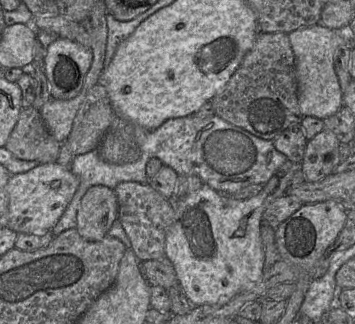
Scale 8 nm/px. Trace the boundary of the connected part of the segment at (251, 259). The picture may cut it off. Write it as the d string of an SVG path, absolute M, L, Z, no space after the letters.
M287 159L275 173L278 183L271 195L266 194L262 187L256 195L237 200L202 184L200 189L184 199L170 198L174 218L167 231L165 256L174 266L179 285L193 306L225 303L260 281L266 272L261 241L264 210L272 200L286 194L293 173L300 169L300 163Z

